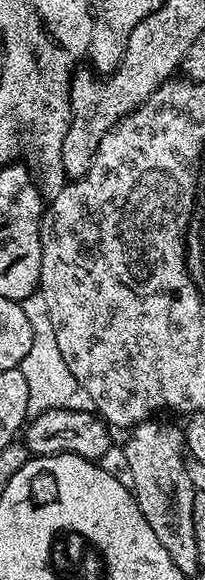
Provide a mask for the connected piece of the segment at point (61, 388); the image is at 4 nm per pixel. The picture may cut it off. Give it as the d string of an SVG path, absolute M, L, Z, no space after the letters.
M39 291L30 294L22 302L26 311L26 319L30 319L30 351L26 351L26 359L22 359L20 370L26 375L26 391L28 392L28 412L35 415L56 408L68 408L70 411L88 411L92 409L92 400L86 391L70 375L70 367L66 367L66 359L62 359L62 351L58 348L58 339L54 336L54 323L50 323L50 311L46 308L46 299Z

